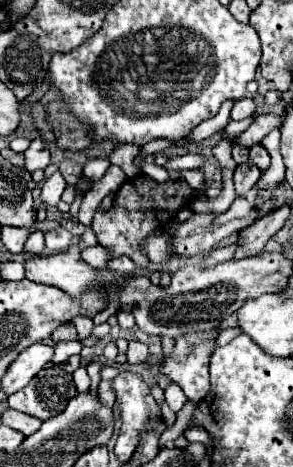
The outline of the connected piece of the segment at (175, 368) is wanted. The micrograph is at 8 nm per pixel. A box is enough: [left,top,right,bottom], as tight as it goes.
[163,331,217,403]

